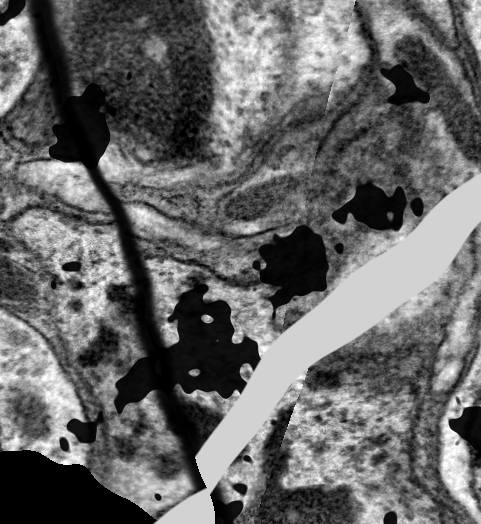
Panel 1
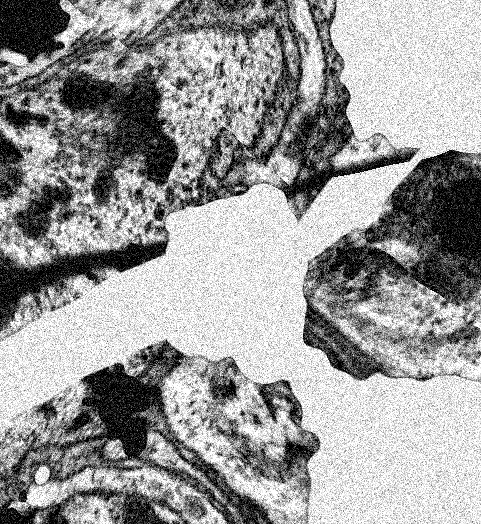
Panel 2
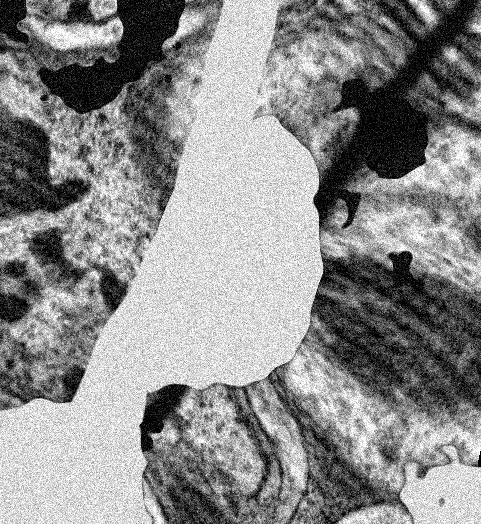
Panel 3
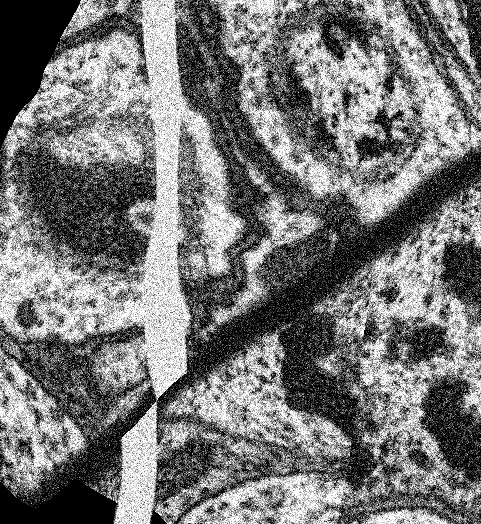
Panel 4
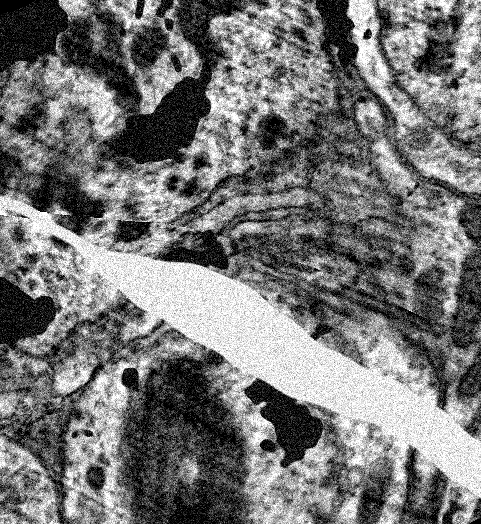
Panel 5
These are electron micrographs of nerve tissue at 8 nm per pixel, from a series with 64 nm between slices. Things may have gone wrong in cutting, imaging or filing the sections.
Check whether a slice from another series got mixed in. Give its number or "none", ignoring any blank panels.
none

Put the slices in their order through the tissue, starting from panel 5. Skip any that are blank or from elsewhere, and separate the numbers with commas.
5, 1, 3, 2, 4

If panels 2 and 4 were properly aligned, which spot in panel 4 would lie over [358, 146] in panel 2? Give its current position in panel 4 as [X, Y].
[126, 322]

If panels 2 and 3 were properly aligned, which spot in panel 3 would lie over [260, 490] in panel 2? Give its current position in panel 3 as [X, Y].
[340, 37]

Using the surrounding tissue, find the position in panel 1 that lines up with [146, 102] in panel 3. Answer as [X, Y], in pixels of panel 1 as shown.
[379, 372]

